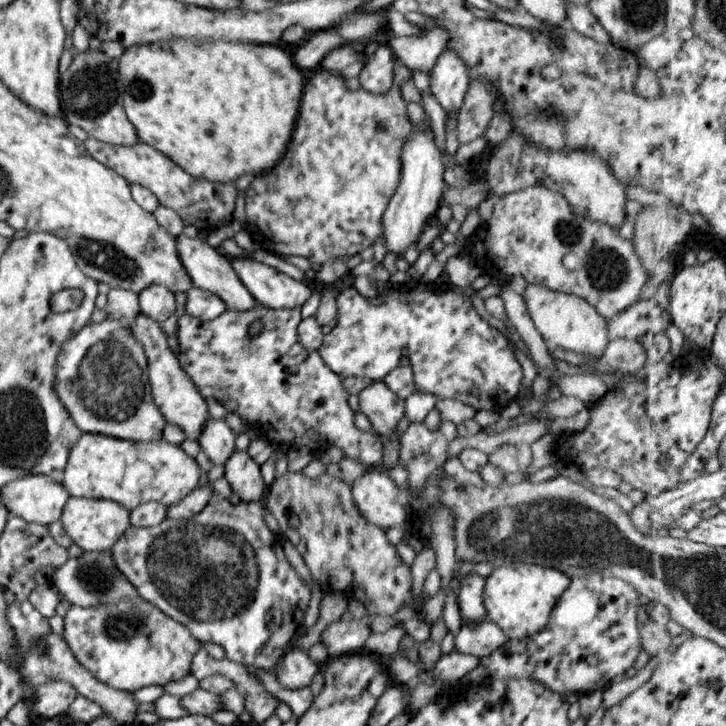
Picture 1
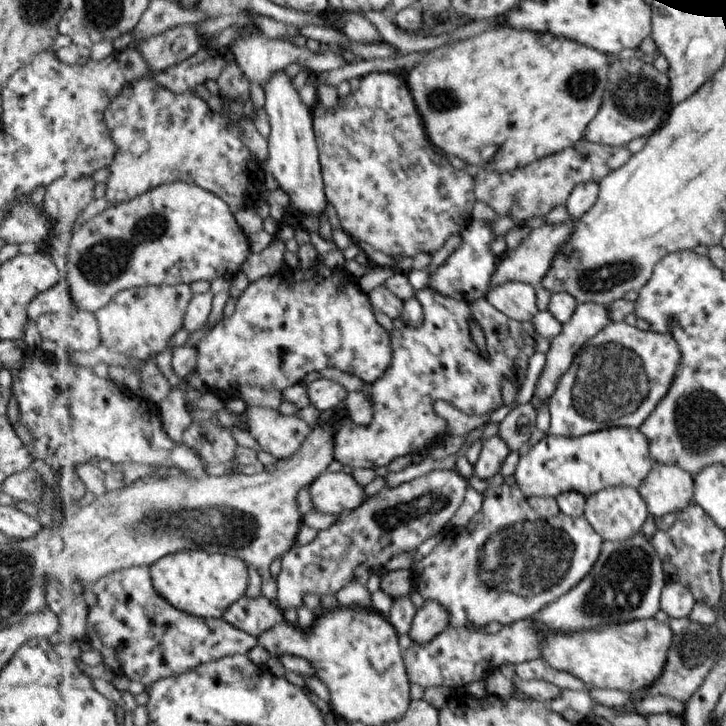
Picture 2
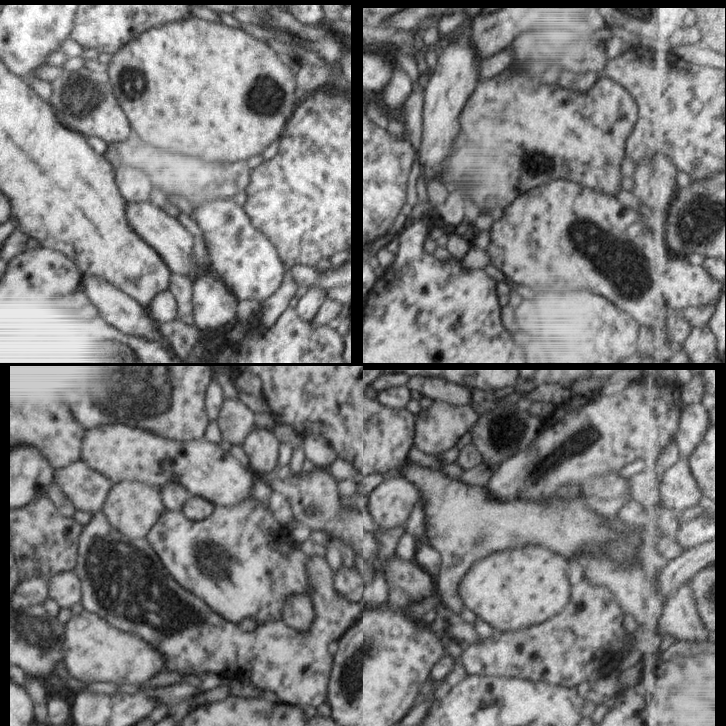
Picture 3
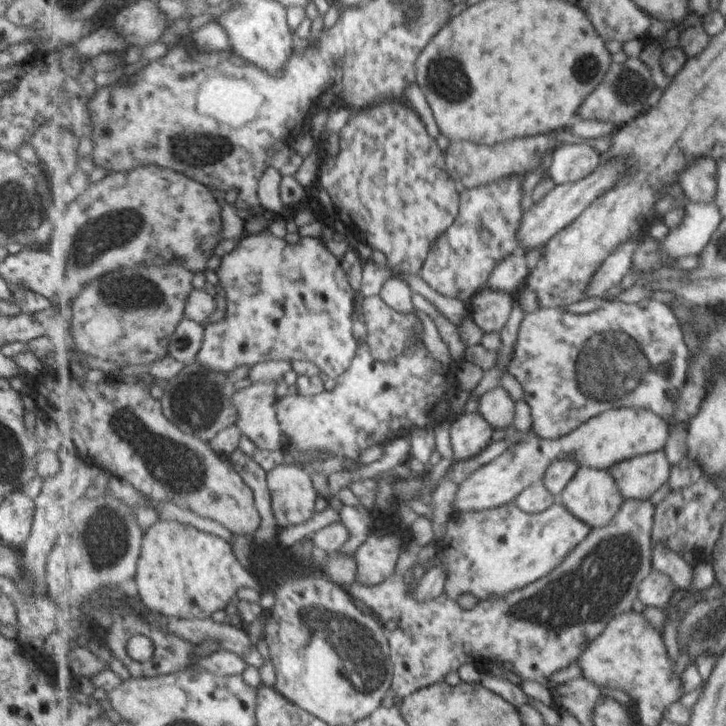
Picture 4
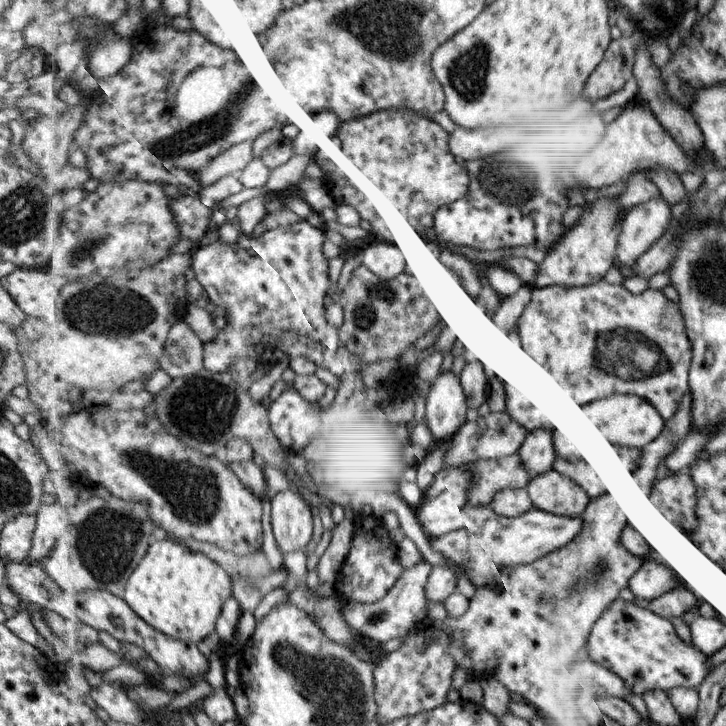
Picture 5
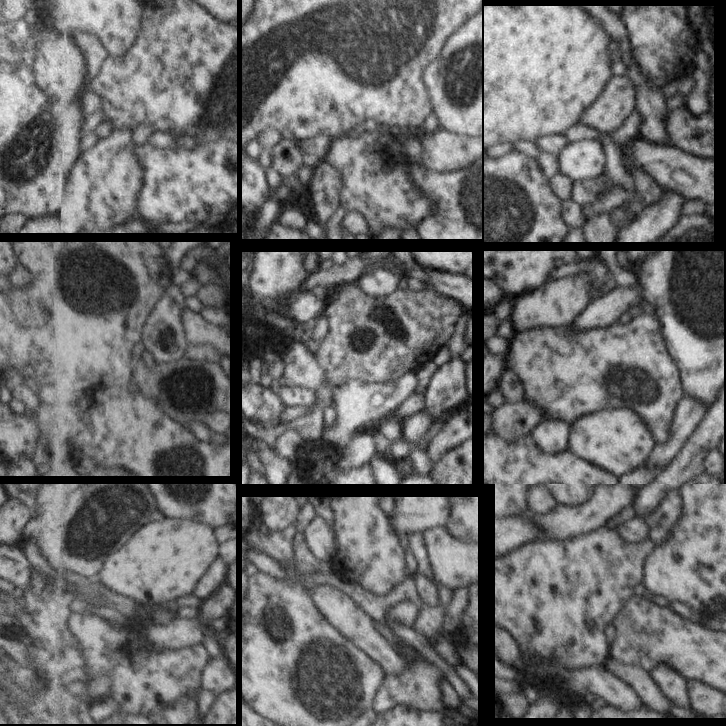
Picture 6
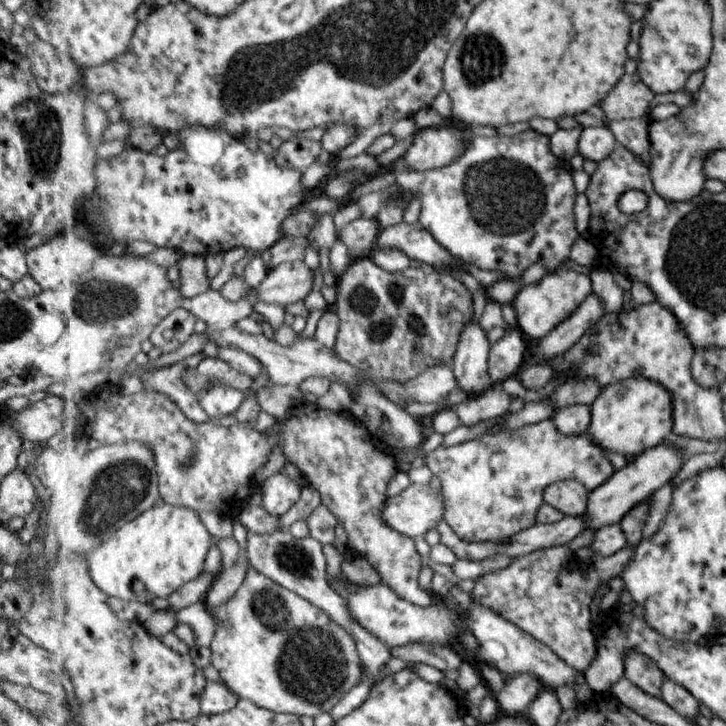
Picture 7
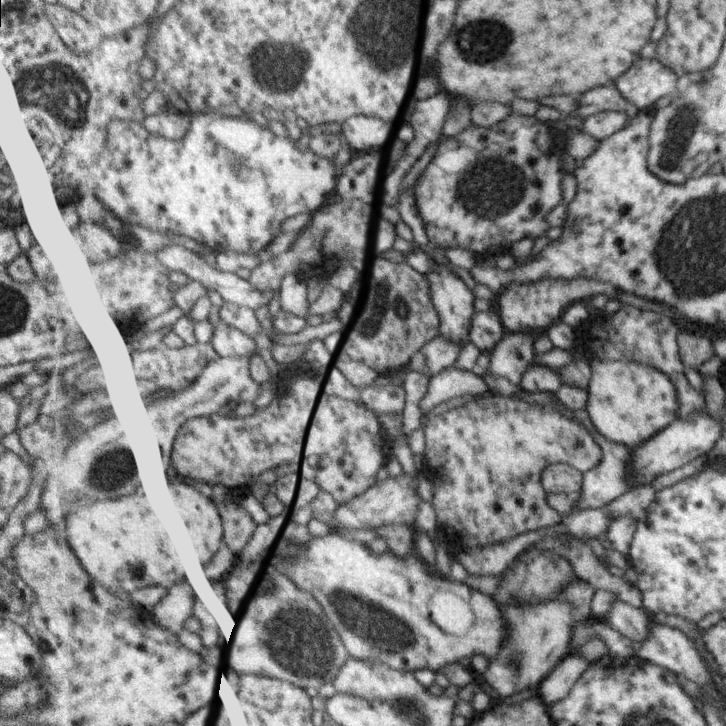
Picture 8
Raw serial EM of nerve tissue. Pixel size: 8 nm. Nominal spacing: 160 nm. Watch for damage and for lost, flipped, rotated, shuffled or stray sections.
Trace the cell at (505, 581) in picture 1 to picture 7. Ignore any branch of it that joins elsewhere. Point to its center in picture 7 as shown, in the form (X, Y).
(167, 546)

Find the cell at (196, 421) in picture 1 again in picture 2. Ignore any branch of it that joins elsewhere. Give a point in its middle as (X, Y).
(591, 318)

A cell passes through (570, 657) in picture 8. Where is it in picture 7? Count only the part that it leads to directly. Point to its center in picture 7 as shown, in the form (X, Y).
(547, 711)

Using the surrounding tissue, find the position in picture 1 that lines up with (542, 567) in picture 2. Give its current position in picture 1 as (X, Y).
(185, 574)

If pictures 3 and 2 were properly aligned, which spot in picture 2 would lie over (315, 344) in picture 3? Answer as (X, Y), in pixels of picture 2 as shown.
(404, 336)

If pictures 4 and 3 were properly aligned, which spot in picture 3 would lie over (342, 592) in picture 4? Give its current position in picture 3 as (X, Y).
(363, 603)

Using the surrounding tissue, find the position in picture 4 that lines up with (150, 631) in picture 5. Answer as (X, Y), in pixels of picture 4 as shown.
(147, 611)

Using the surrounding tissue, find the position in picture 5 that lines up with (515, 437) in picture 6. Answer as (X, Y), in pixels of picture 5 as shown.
(504, 436)

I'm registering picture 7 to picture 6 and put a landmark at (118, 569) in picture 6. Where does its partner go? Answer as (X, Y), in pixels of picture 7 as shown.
(120, 569)

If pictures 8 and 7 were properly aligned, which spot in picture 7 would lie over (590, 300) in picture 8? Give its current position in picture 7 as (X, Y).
(605, 305)

